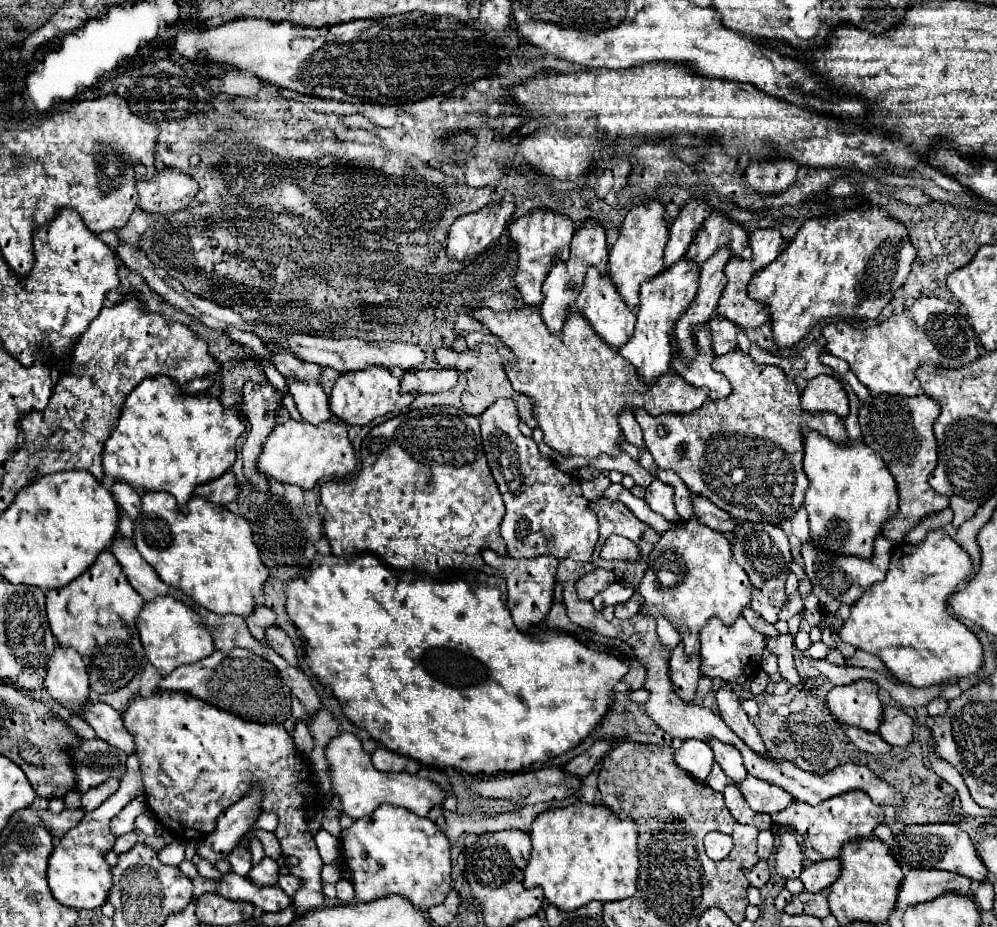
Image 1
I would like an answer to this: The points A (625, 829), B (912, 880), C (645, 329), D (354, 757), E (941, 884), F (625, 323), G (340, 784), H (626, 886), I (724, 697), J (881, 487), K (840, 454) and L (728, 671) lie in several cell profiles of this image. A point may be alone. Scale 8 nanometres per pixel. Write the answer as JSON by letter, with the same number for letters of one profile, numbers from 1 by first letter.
{"A":1,"B":2,"C":3,"D":4,"E":2,"F":5,"G":4,"H":1,"I":6,"J":7,"K":7,"L":8}

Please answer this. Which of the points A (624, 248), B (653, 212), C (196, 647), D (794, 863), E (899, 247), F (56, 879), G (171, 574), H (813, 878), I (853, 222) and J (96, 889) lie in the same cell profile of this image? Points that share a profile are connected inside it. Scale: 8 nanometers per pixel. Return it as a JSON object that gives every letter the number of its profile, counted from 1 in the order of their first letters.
{"A":1,"B":1,"C":2,"D":3,"E":4,"F":5,"G":6,"H":7,"I":4,"J":5}

